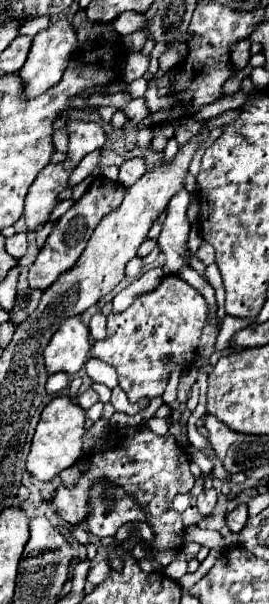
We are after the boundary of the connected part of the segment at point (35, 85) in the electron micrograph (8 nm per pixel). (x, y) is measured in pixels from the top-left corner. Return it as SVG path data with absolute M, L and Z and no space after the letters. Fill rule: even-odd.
M58 21L58 23L50 25L48 29L40 31L32 39L32 47L30 47L30 53L28 53L24 67L18 71L18 75L22 79L22 95L24 97L38 97L40 93L44 93L46 89L56 85L62 79L62 73L68 67L76 49L78 49L78 43L76 43L76 31L74 31L72 23Z

